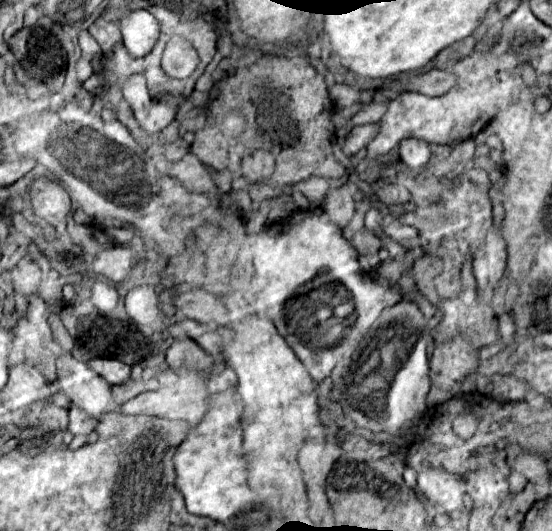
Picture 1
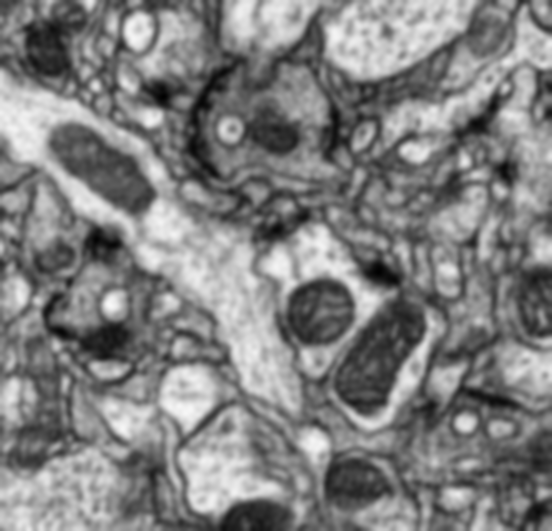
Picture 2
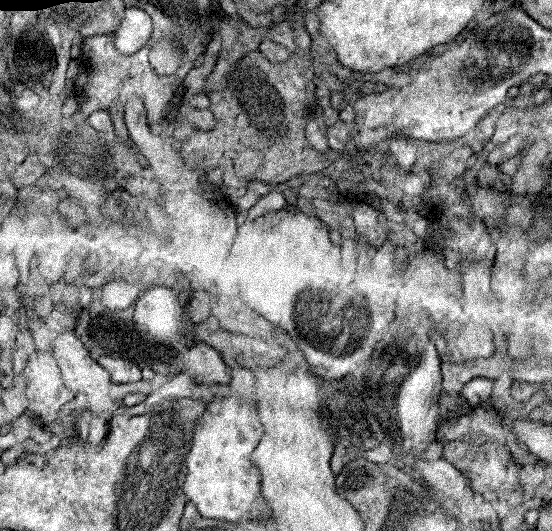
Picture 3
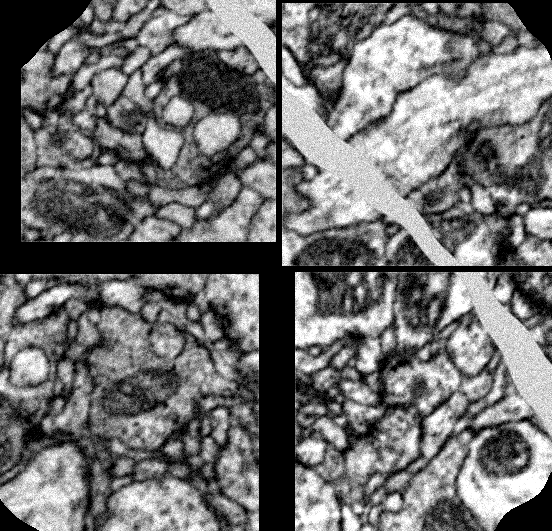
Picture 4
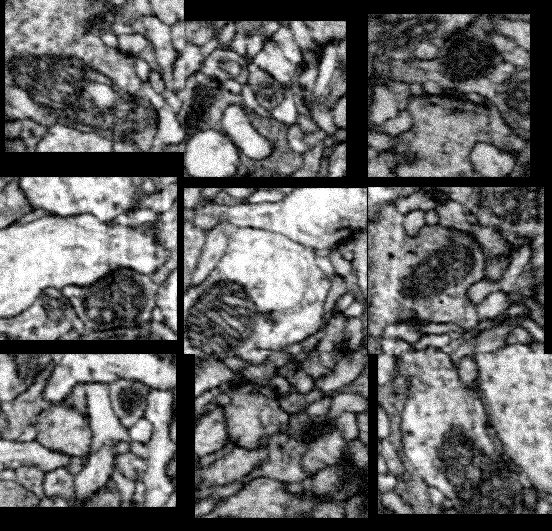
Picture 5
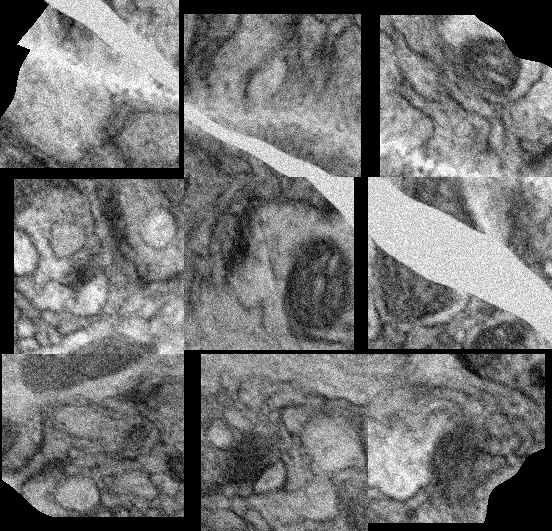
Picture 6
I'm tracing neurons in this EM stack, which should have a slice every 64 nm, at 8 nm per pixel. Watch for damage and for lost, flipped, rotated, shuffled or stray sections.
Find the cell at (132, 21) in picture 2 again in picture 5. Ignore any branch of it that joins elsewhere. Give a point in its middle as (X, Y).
(487, 160)

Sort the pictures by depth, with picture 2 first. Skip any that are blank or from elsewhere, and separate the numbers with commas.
2, 6, 1, 4, 3, 5

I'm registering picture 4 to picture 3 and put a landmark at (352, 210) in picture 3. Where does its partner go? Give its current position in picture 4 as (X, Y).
(311, 377)

